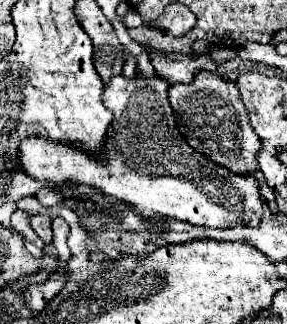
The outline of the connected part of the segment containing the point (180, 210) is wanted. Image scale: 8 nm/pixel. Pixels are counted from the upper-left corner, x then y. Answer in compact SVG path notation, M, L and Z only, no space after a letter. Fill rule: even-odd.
M145 45L145 51L151 57L151 65L155 67L155 71L161 75L155 77L143 77L143 75L135 75L135 77L113 77L107 85L105 85L105 97L109 97L109 111L115 115L109 133L107 133L107 145L105 151L101 155L101 159L95 159L91 155L81 153L81 149L77 147L69 147L67 143L49 143L45 139L37 139L37 137L29 137L21 143L19 147L19 163L25 169L27 175L31 175L33 179L47 179L53 183L85 183L85 185L93 185L95 189L103 191L105 195L111 195L115 199L121 199L129 205L135 205L141 211L149 211L149 215L163 215L163 217L171 217L171 219L179 219L179 221L187 221L191 225L203 225L203 227L237 227L237 225L245 225L245 227L259 227L261 223L261 215L263 215L263 205L265 199L261 195L259 183L255 177L243 177L243 175L233 175L231 171L225 171L221 167L217 167L215 163L209 163L209 159L205 159L201 153L197 153L195 149L191 149L187 145L185 139L181 139L177 127L175 127L175 117L173 117L173 109L169 105L167 99L167 89L169 83L187 83L189 79L193 79L193 75L199 69L209 69L215 71L215 59L211 55L183 55L183 53L161 53L155 51L151 47Z

